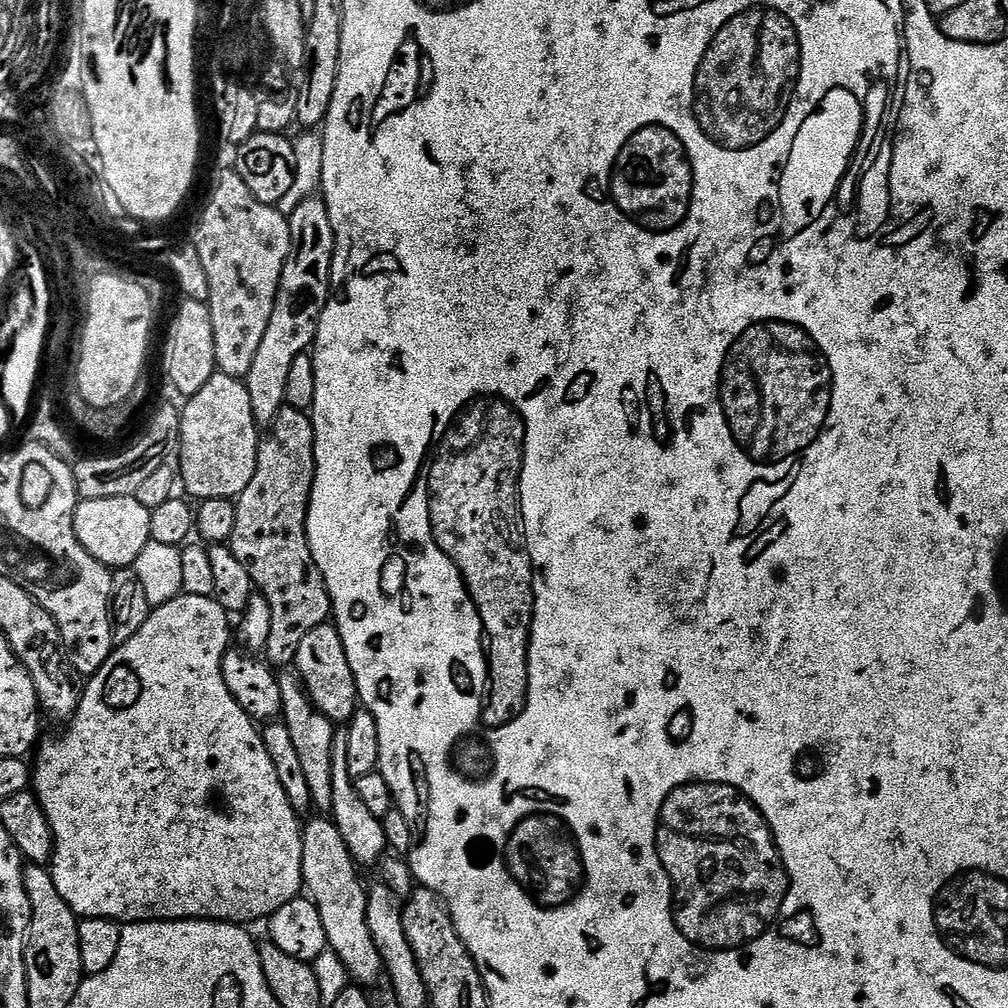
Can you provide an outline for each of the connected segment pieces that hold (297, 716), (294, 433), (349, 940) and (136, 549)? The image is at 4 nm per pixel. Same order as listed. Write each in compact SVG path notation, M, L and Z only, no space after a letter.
M284 670L279 673L280 689L282 690L282 710L280 716L282 722L290 730L290 738L294 741L294 747L298 750L298 759L302 762L302 770L306 773L306 783L310 786L313 805L317 809L331 809L334 786L332 785L332 758L336 744L336 732L333 722L326 718L314 706L314 702L308 696L304 681L292 670Z
M285 406L280 409L280 413L276 416L276 422L271 425L269 432L272 433L270 433L269 436L265 435L260 441L260 449L258 450L258 458L256 459L256 469L254 470L254 478L250 478L250 486L246 486L246 490L242 490L242 494L235 497L236 518L234 520L234 534L230 541L230 547L234 558L238 558L238 562L242 562L242 566L246 566L255 591L259 593L259 595L267 598L270 602L270 622L266 625L266 632L268 632L268 656L266 655L266 660L267 663L272 665L273 669L284 670L289 666L295 665L298 646L302 646L302 638L306 638L306 634L310 634L310 630L314 630L314 626L322 626L323 624L329 623L330 617L332 616L332 599L326 590L324 579L318 570L318 566L312 562L310 546L308 545L308 503L312 497L314 474L316 473L312 417L308 412L299 412L298 410Z
M309 819L302 828L304 888L312 891L309 892L310 898L318 906L318 914L322 914L322 926L326 926L328 947L341 959L349 977L360 986L376 984L382 980L384 963L378 946L374 946L374 938L370 934L370 926L366 918L368 905L366 884L360 881L360 876L356 873L358 865L353 860L346 842L342 840L342 834L335 820L316 819Z
M135 496L80 500L74 514L74 530L78 542L82 542L82 546L100 564L107 564L112 570L127 568L135 565L138 554L142 554L152 538L150 509L142 506Z

